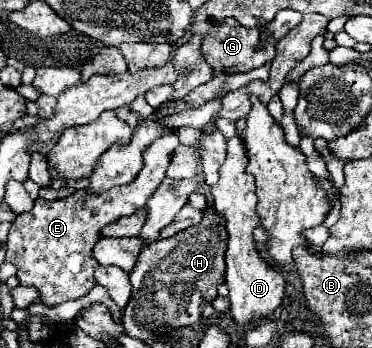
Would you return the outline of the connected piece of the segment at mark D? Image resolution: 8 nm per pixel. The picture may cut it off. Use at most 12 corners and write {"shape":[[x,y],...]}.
{"shape":[[240,135],[228,141],[214,209],[228,229],[226,275],[238,325],[284,301],[284,271],[254,243],[260,223]]}

